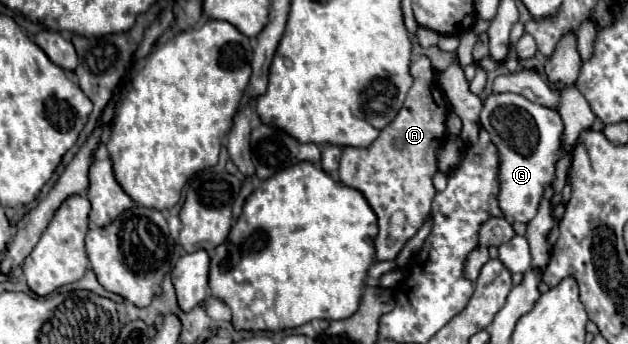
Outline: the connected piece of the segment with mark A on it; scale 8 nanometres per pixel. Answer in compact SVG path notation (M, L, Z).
M413 57L413 85L397 117L381 129L379 137L365 149L345 147L339 161L339 183L363 193L377 215L379 235L375 237L375 259L395 259L403 245L423 225L435 197L433 175L437 171L437 149L445 141L445 97L433 77L427 57Z

